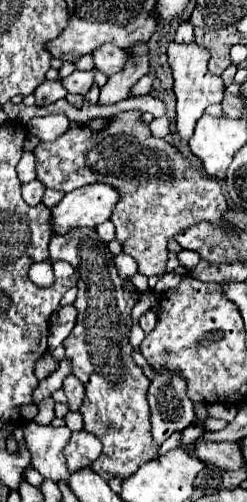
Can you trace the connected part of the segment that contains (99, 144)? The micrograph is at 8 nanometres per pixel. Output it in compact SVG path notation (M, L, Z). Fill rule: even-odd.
M141 110L107 118L103 130L73 126L53 142L39 142L33 152L37 156L37 180L45 188L67 194L87 184L105 182L119 190L121 198L109 220L115 224L123 252L137 260L139 272L147 278L165 274L169 238L201 220L217 226L227 210L221 184L191 166L175 146L153 138L141 120Z

